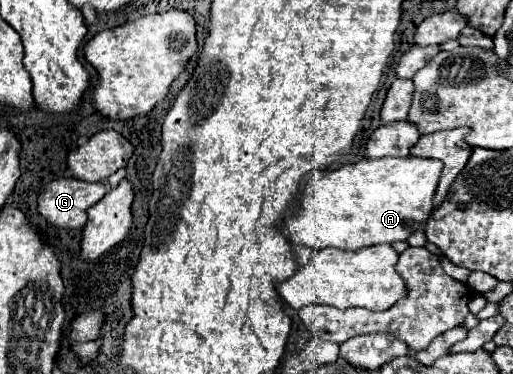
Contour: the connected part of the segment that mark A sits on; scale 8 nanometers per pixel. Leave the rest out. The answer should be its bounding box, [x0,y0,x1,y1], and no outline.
[281,157,443,251]

